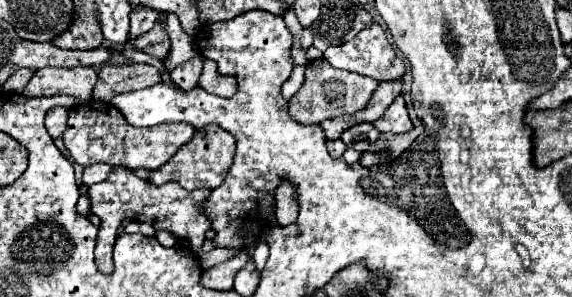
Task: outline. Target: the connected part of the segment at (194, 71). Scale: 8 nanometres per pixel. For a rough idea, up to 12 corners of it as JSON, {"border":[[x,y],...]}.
{"border":[[203,56],[171,72],[171,82],[191,90],[199,82]]}

